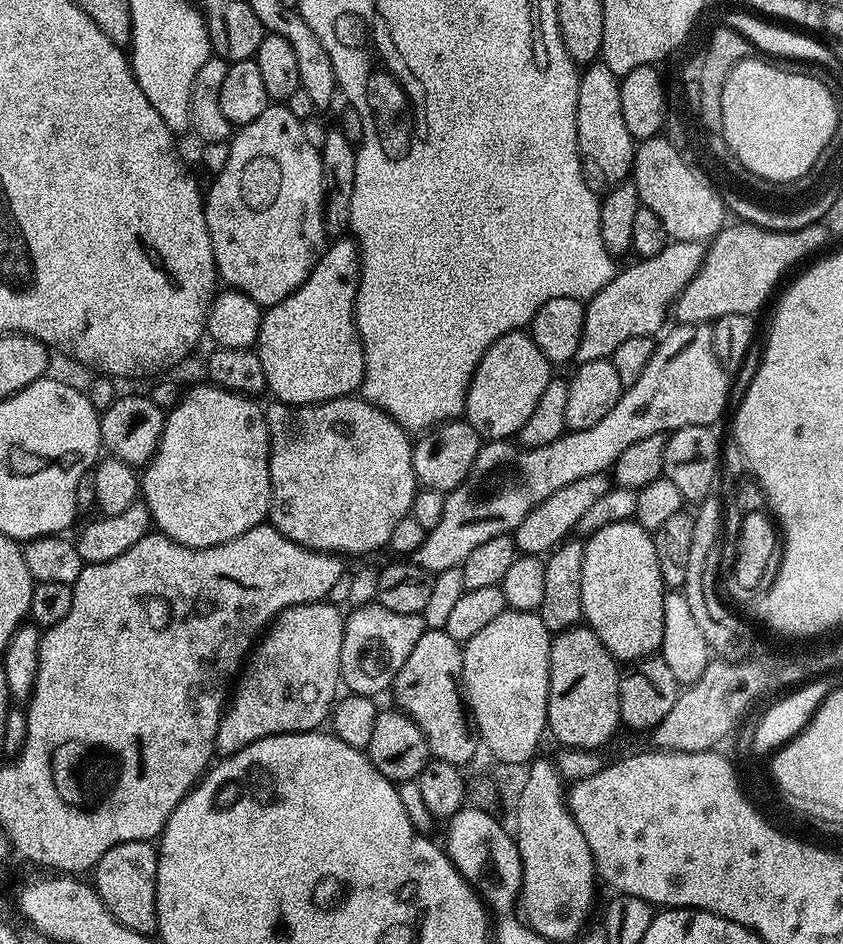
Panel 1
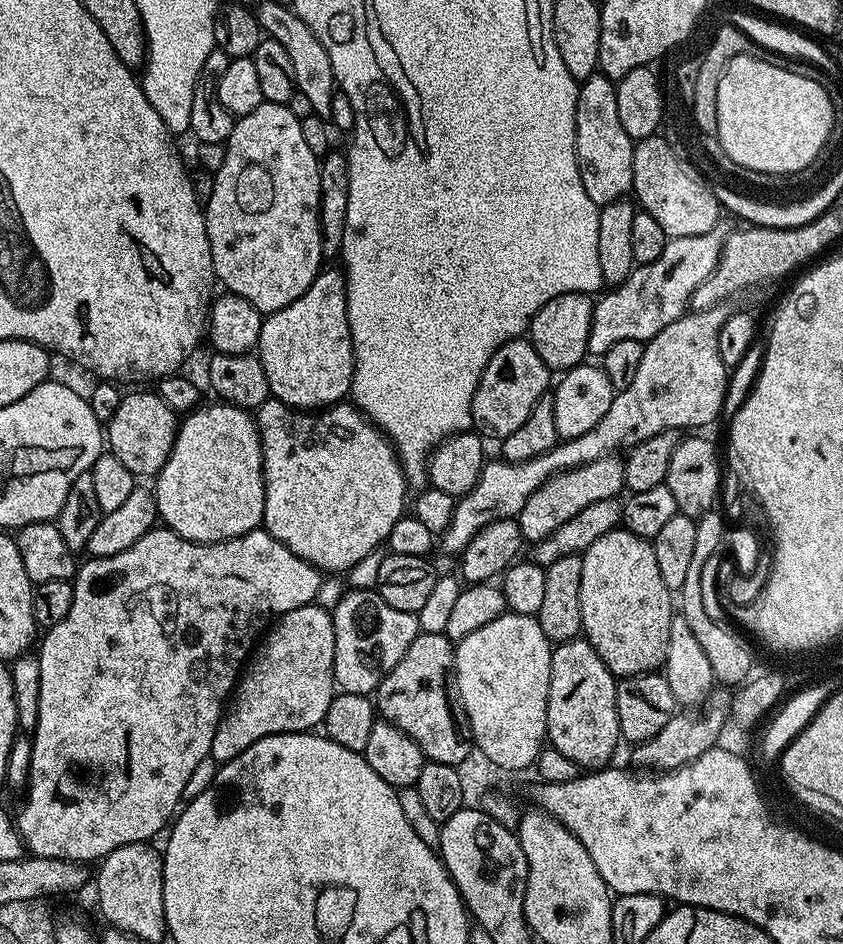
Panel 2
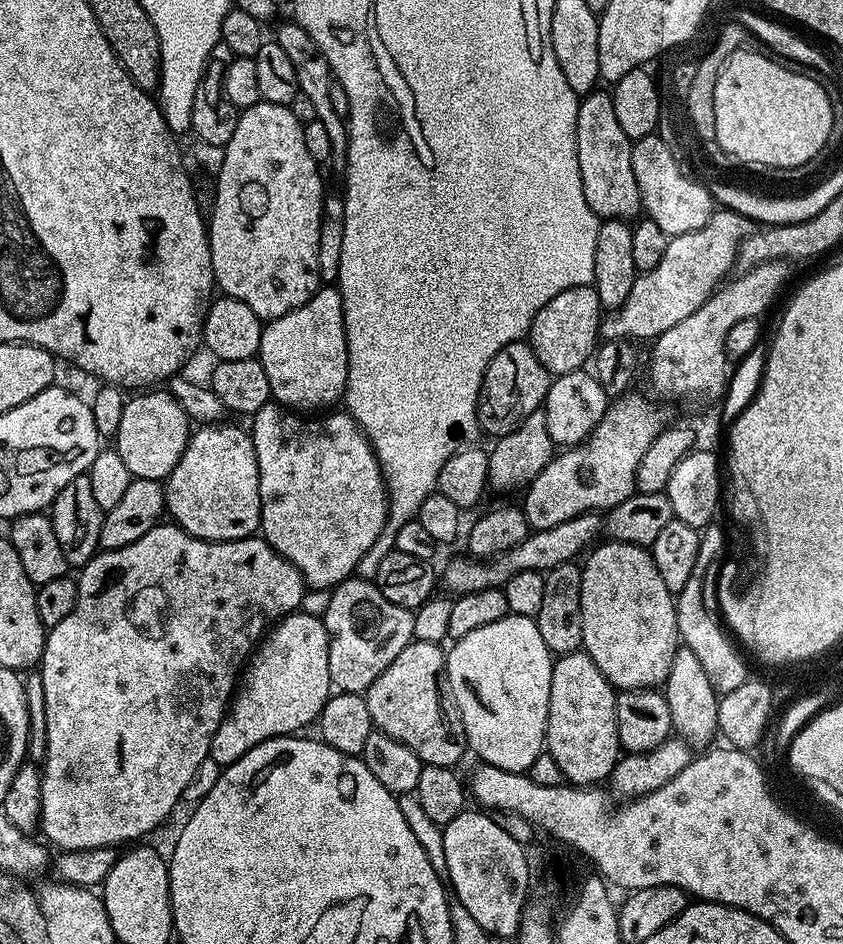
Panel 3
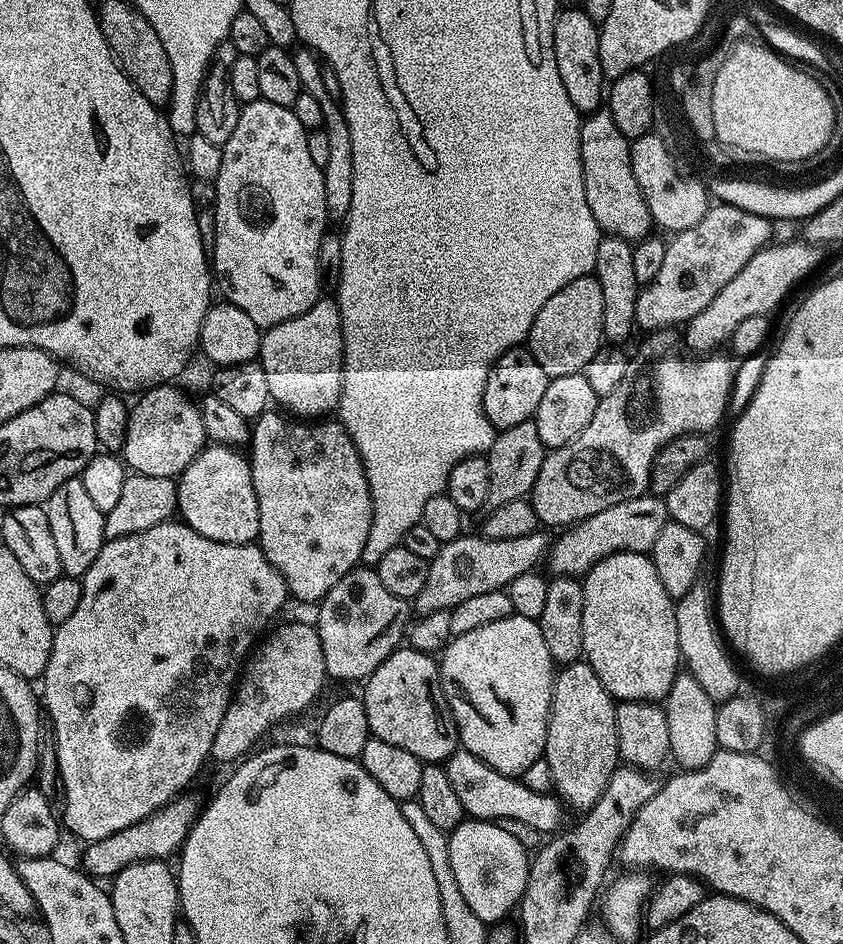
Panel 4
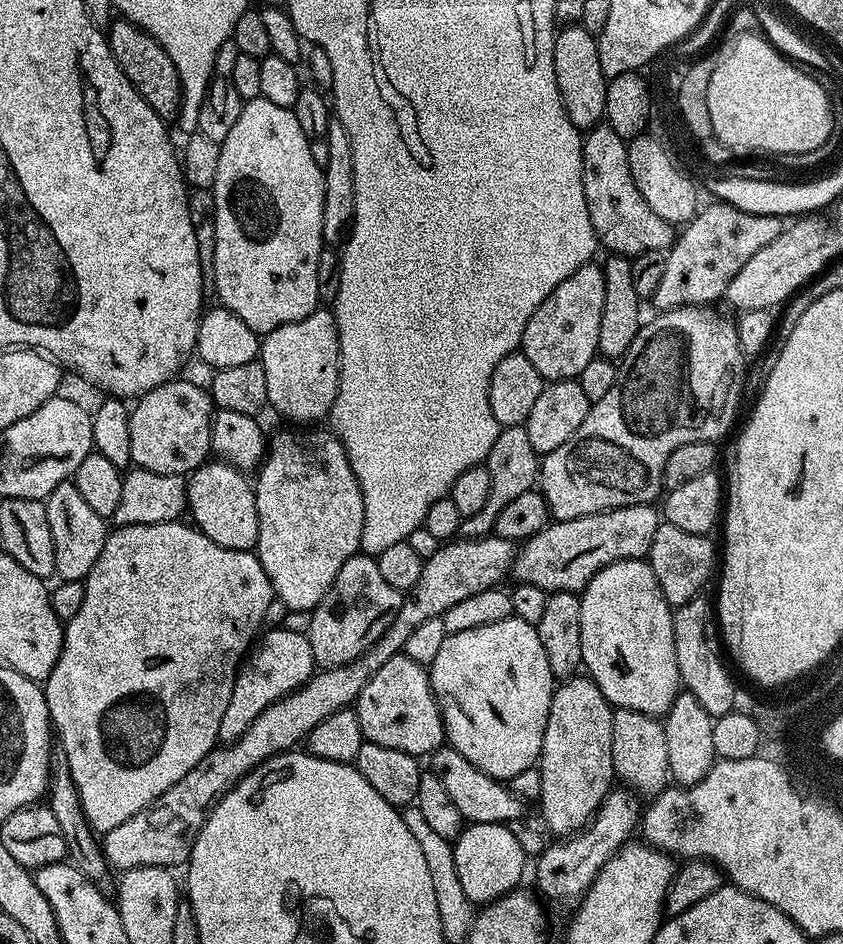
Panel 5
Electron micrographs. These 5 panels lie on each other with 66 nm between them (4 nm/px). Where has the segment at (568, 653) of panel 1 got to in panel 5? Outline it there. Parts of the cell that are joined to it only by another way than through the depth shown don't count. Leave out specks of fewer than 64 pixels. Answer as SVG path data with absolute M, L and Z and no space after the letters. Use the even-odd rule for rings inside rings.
M587 675L570 676L555 685L538 761L541 774L538 806L553 837L565 838L585 829L614 787L613 711L602 690L598 690L596 683Z

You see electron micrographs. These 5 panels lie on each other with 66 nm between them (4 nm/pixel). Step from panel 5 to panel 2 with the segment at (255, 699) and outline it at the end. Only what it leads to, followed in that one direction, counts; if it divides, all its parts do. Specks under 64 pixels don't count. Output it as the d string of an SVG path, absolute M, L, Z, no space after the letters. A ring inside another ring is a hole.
M313 602L298 606L298 610L290 610L279 617L267 629L266 635L259 641L258 651L247 661L239 677L238 687L230 700L231 710L225 711L216 728L211 759L216 760L217 765L222 765L227 760L238 758L242 750L267 736L277 736L279 732L307 732L315 729L315 724L316 727L323 725L324 715L334 695L333 666L334 622L329 609L320 608Z

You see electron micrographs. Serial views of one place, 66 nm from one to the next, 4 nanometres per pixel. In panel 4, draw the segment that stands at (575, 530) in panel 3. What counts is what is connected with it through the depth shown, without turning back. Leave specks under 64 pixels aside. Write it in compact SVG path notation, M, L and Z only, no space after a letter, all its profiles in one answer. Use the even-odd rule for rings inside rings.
M537 530L522 538L487 540L482 534L462 534L450 542L441 544L438 554L428 561L428 573L422 590L418 590L414 608L421 616L431 612L447 612L458 607L466 598L477 594L502 592L514 578L539 569L550 551L550 536L547 531Z

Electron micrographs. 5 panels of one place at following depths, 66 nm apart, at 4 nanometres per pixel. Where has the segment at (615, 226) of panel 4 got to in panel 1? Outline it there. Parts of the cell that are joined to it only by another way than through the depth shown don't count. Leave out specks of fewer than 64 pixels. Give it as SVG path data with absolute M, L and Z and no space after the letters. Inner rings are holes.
M593 62L580 72L576 129L580 165L584 167L584 179L593 190L607 190L629 179L637 141L626 130L622 118L622 94L620 80L603 62Z

